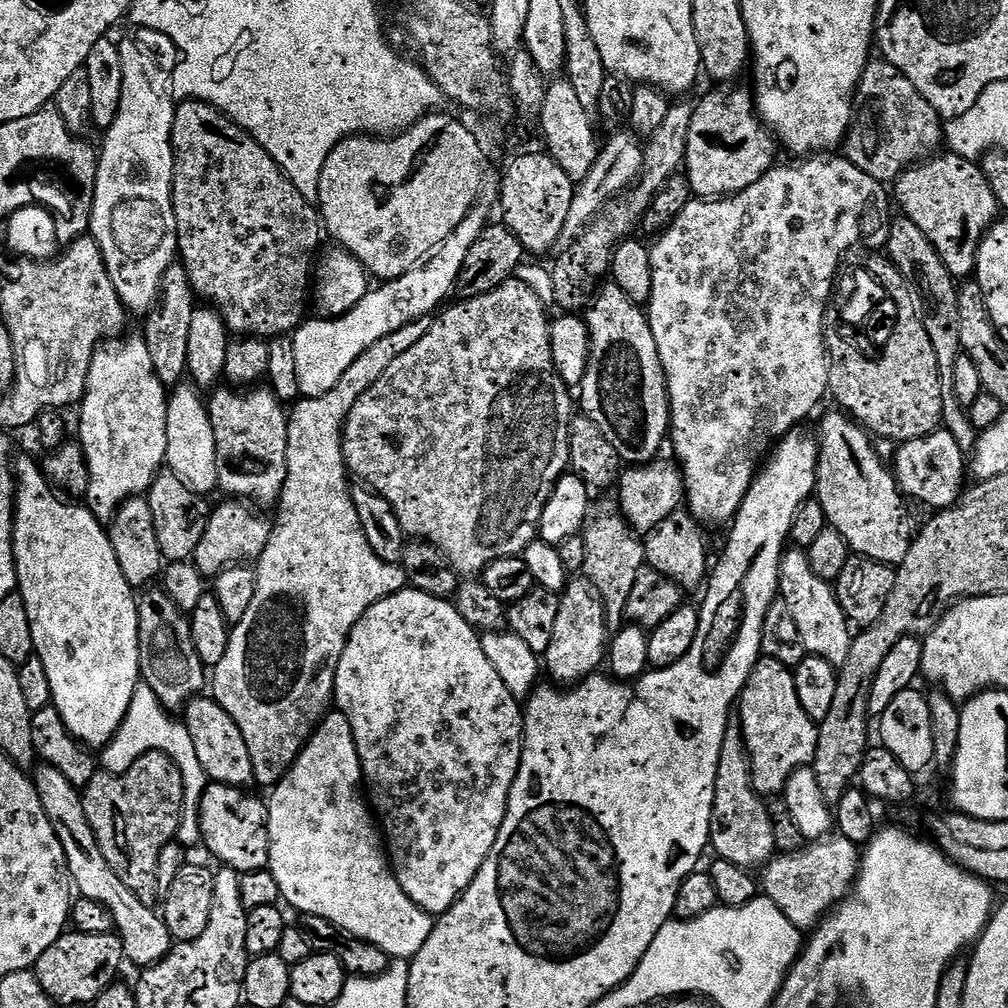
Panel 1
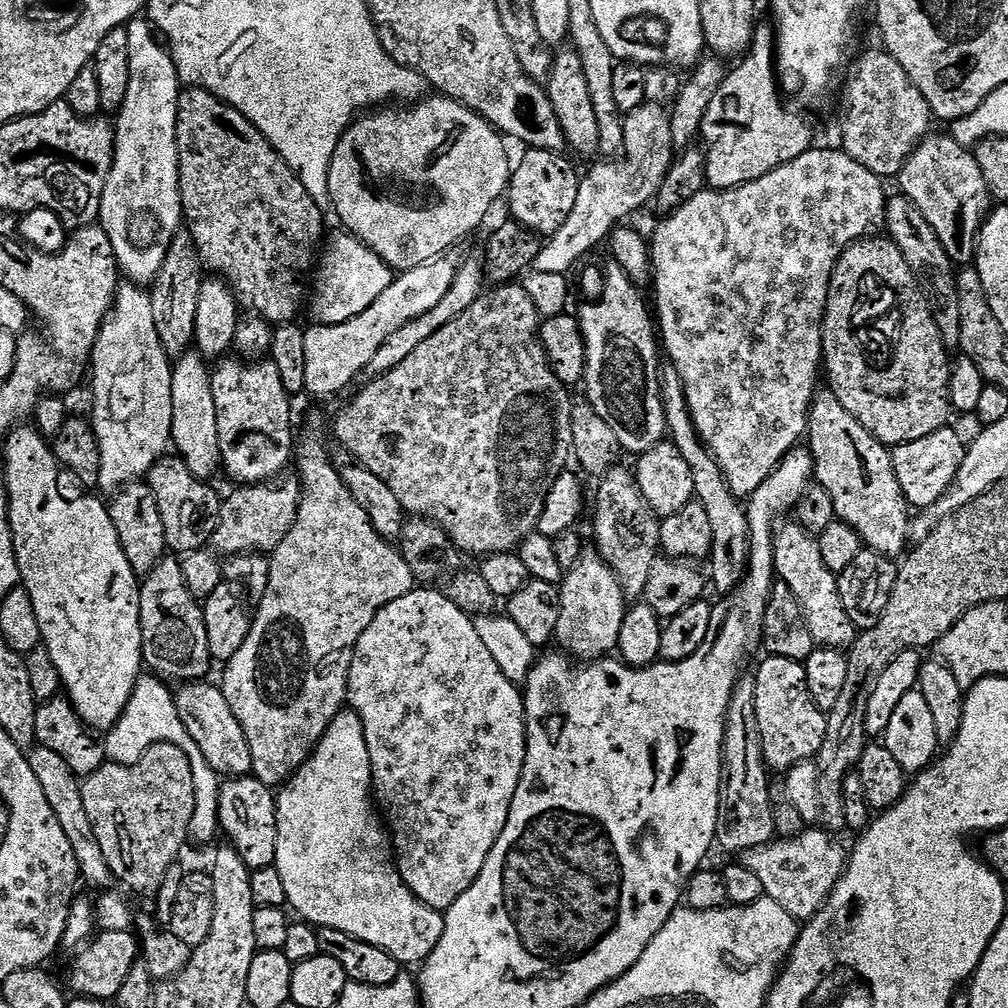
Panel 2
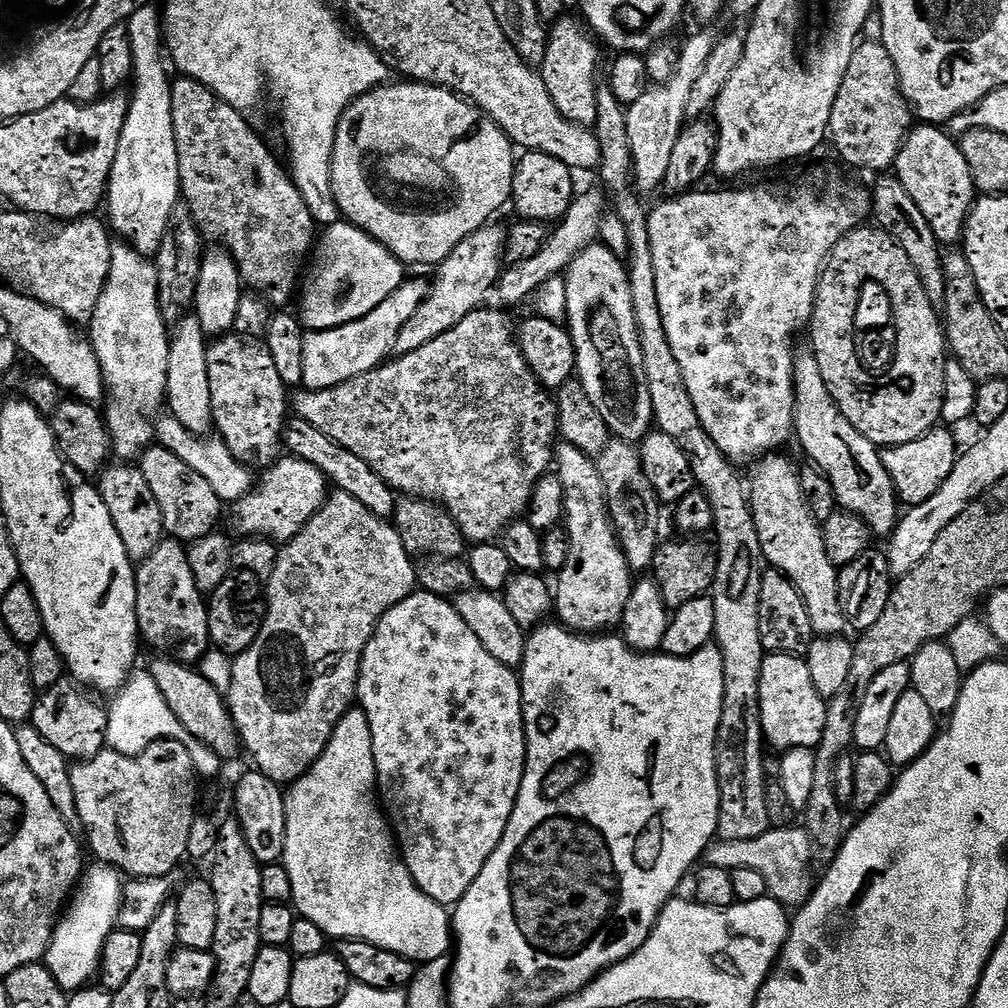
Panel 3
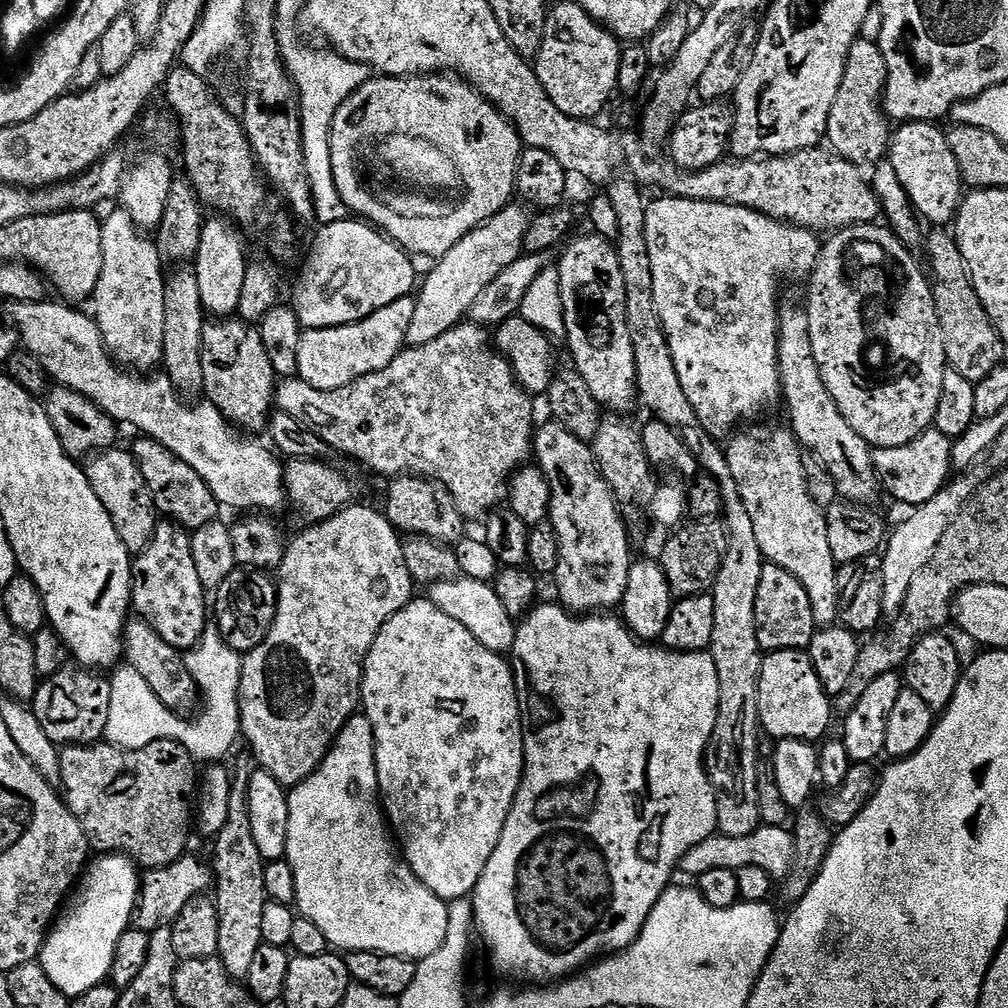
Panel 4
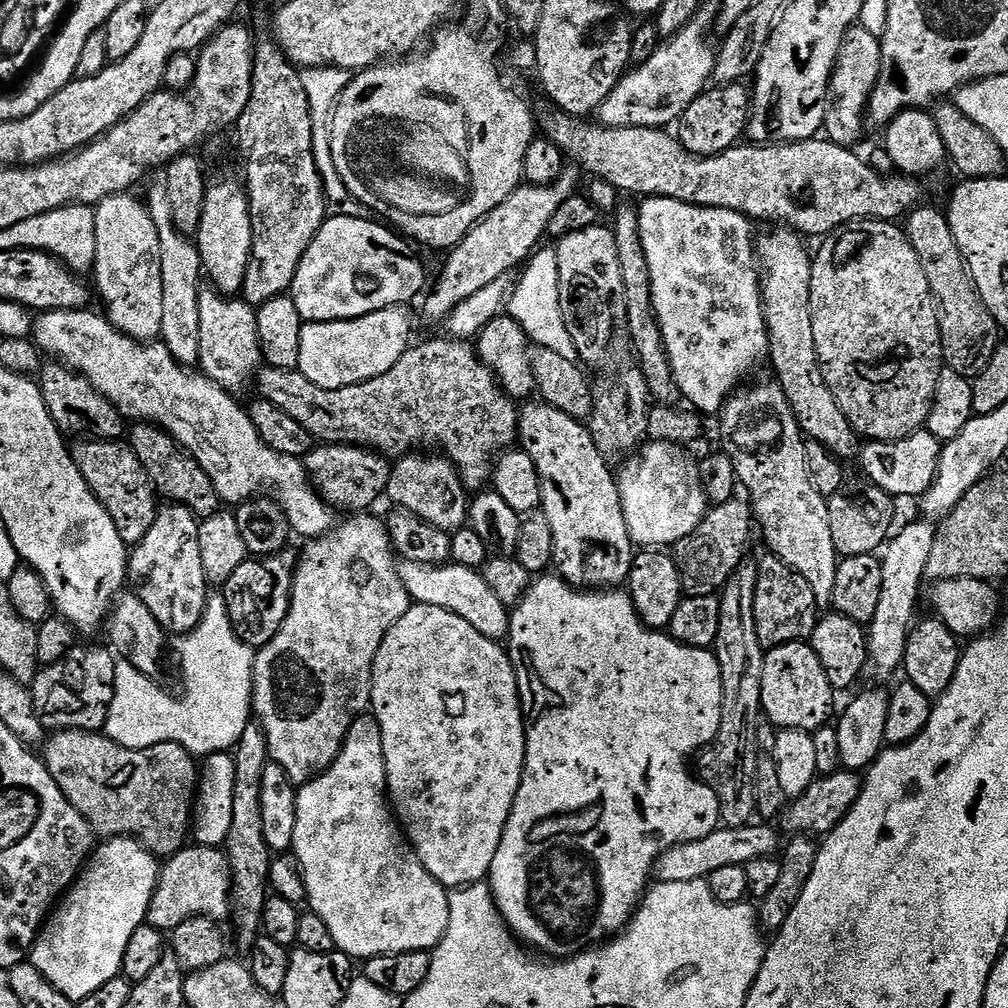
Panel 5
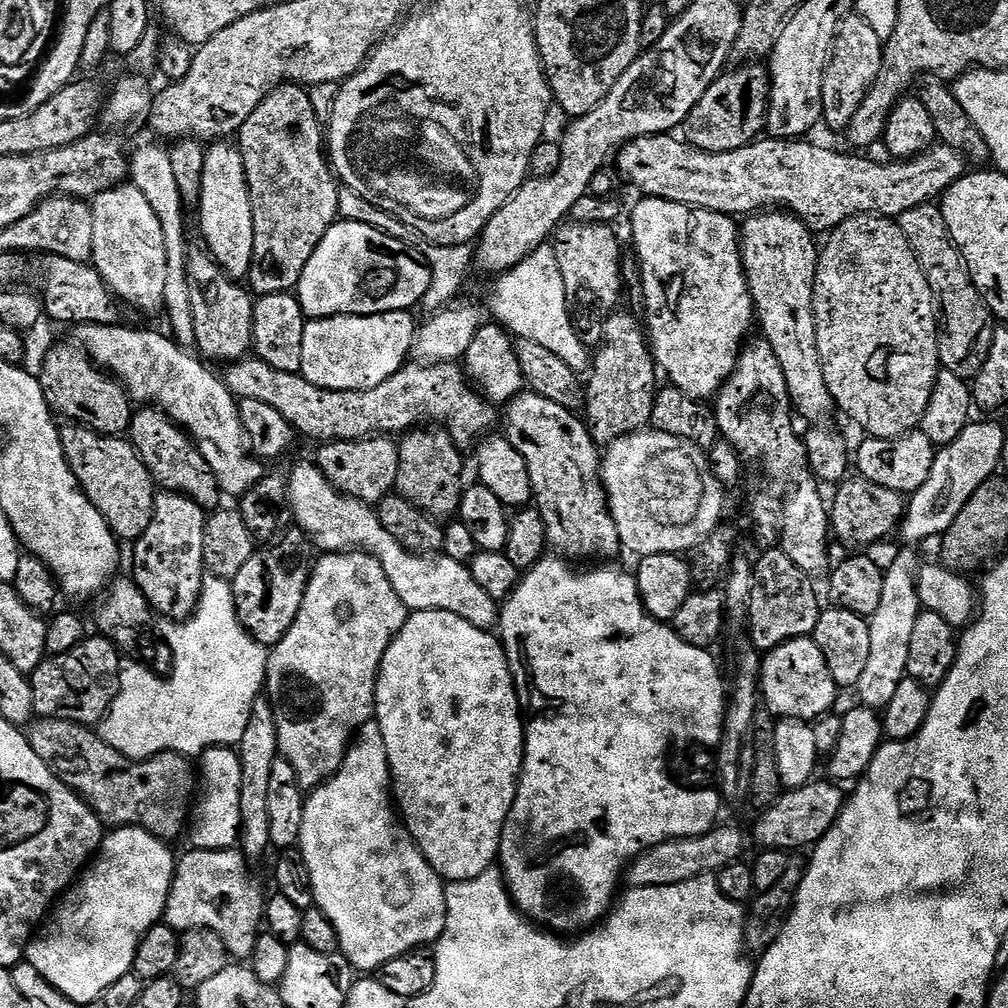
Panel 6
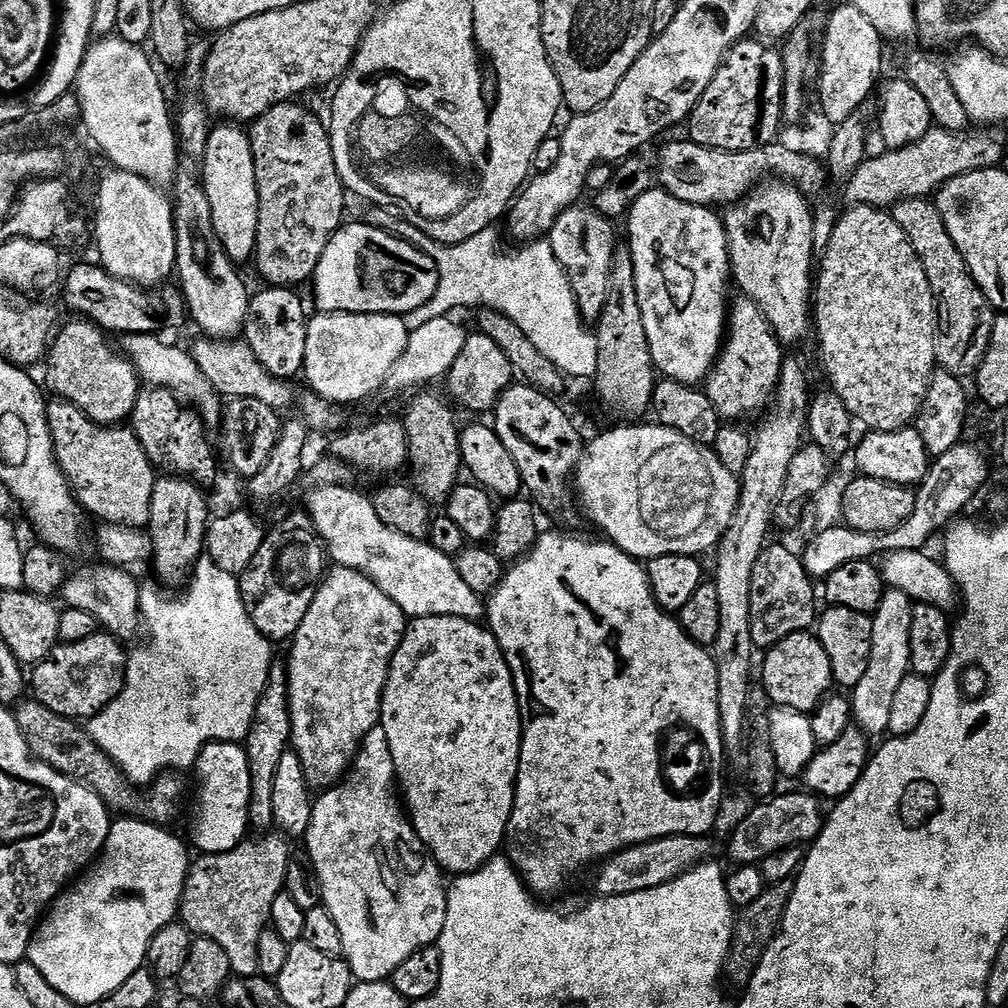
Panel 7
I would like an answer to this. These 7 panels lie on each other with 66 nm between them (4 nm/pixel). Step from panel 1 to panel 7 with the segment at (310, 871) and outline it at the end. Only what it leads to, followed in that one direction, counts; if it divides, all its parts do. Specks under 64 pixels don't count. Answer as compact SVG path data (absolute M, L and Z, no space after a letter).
M378 726L366 734L352 762L350 776L356 780L345 779L315 797L306 851L318 874L323 907L327 908L330 918L334 918L338 934L342 934L343 955L353 977L360 982L378 983L387 981L410 954L439 941L442 926L446 926L448 890L445 873L418 838L402 807L394 754L390 754L390 738L386 738L384 728Z

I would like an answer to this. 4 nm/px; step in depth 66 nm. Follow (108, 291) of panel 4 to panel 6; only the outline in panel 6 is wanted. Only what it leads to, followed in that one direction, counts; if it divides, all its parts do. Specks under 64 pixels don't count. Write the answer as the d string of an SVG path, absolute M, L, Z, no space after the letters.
M125 182L98 194L90 207L94 214L92 267L102 274L117 301L140 312L159 313L166 294L166 237L146 194Z

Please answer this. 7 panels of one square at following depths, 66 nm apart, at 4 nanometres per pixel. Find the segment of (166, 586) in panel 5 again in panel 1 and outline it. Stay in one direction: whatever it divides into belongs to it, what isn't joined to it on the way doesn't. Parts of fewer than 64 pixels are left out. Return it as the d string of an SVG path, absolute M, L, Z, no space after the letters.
M156 590L145 591L138 600L140 606L140 670L143 679L159 694L164 707L169 710L175 710L175 708L180 710L205 691L206 666L200 660L192 633L192 622L184 609L177 606L174 598L170 598L167 591L152 591Z

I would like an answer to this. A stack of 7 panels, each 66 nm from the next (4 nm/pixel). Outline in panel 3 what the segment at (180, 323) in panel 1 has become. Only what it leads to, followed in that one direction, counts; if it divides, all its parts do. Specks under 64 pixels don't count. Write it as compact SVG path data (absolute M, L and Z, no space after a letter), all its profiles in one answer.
M178 206L170 214L166 234L154 257L158 274L158 298L165 324L175 326L184 319L186 314L193 311L196 302L198 274L202 270L205 251L206 240L200 234L200 227L196 225L192 211L187 206Z

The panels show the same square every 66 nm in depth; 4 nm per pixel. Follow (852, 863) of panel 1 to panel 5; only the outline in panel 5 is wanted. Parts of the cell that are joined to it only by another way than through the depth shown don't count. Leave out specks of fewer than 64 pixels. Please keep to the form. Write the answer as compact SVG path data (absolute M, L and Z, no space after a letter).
M756 822L746 828L721 826L716 831L706 834L706 838L698 838L694 842L674 846L656 859L655 879L661 884L707 880L710 874L714 874L714 870L726 866L744 865L756 856L776 856L778 852L778 844L776 848L777 829L773 828L764 822Z

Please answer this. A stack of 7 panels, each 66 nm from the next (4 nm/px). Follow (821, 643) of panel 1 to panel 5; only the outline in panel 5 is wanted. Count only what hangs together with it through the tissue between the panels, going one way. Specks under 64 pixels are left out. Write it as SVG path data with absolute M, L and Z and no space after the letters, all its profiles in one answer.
M768 378L765 384L751 384L733 392L731 398L724 403L724 411L719 413L720 440L724 443L721 444L722 450L734 466L739 487L748 491L747 499L750 501L752 515L759 531L760 528L764 531L764 540L768 543L767 551L786 562L786 566L790 566L798 574L802 574L806 582L810 582L817 609L831 609L838 553L834 546L834 537L830 535L828 501L822 494L818 494L814 482L810 482L806 462L806 437L800 431L800 423L794 418L794 410L788 405L782 386L775 379Z

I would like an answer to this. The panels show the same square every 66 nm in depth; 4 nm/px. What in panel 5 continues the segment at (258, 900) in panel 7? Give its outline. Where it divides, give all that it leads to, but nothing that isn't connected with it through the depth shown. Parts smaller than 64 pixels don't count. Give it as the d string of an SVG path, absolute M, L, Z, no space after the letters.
M193 843L163 861L147 923L168 934L192 916L208 916L211 920L224 922L233 912L232 875L228 869L227 855L220 848L207 848L205 844Z

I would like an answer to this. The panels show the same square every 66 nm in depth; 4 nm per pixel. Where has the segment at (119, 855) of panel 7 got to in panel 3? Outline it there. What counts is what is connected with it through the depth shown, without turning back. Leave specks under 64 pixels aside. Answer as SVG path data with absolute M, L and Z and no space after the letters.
M111 866L95 867L89 867L83 873L66 911L52 932L52 941L48 947L46 967L58 986L68 994L83 989L91 981L88 979L97 975L104 944L117 927L120 903L124 897L125 881L121 873Z

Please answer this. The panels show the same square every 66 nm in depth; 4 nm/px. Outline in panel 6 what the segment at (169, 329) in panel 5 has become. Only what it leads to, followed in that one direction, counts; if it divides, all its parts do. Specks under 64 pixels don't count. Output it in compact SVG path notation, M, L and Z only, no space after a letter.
M144 144L130 156L130 180L150 201L154 214L162 222L162 234L166 237L166 294L164 295L163 315L168 315L170 335L181 348L191 349L196 343L194 334L194 306L190 306L190 282L186 274L188 265L188 232L184 229L184 199L178 194L178 182L170 166L169 149L156 144Z

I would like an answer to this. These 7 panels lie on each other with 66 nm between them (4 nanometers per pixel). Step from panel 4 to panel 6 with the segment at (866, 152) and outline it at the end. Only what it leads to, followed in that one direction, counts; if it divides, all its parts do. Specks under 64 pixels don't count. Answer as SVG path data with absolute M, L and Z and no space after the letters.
M862 19L855 21L856 28L845 27L842 39L837 38L832 44L832 54L828 58L828 69L822 82L822 102L824 103L823 123L829 124L834 131L843 133L850 126L850 120L862 106L862 98L874 86L884 61L885 41L874 34L870 22Z

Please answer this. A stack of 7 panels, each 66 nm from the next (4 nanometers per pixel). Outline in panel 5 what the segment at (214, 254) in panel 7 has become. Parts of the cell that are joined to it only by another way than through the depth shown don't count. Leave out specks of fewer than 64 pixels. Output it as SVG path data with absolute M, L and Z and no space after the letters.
M204 286L200 290L198 322L200 324L199 371L231 394L241 394L240 392L246 391L251 384L253 387L264 364L264 355L258 338L256 308L243 298L225 296L211 287Z

